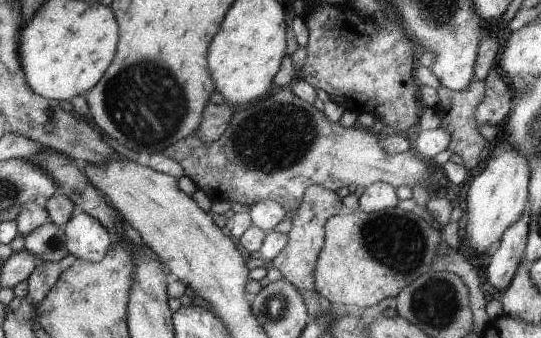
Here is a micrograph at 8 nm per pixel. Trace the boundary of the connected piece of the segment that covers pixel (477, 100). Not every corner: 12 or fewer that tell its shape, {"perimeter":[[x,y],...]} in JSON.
{"perimeter":[[484,81],[460,93],[440,87],[434,105],[448,149],[476,167],[486,139],[478,133],[476,107]]}

